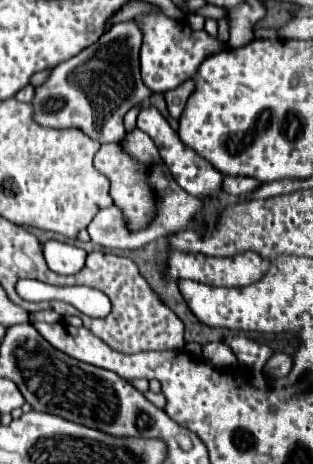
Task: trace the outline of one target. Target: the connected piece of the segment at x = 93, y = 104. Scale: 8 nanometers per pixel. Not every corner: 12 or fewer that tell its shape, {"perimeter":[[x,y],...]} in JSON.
{"perimeter":[[137,21],[57,65],[37,87],[35,121],[125,137],[149,99]]}

